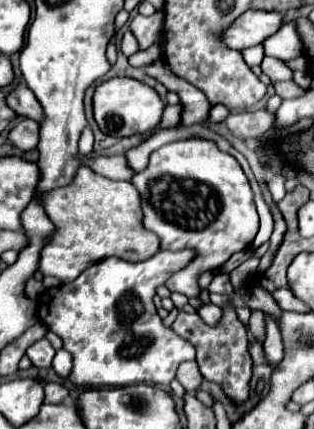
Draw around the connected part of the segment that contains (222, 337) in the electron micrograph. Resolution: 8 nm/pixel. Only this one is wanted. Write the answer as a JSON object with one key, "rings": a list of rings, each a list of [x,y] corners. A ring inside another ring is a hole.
{"rings":[[[209,293],[209,298],[213,304],[224,310],[224,317],[216,327],[208,327],[200,317],[196,317],[196,313],[190,315],[190,313],[180,311],[176,321],[172,323],[172,329],[182,339],[190,341],[196,347],[196,363],[200,367],[200,373],[206,379],[216,381],[224,389],[228,399],[232,399],[234,405],[242,405],[250,397],[250,377],[252,377],[252,359],[246,349],[246,345],[248,345],[246,327],[238,321],[236,309],[229,303],[229,296]],[[246,355],[248,355],[248,365],[246,365]]]}

